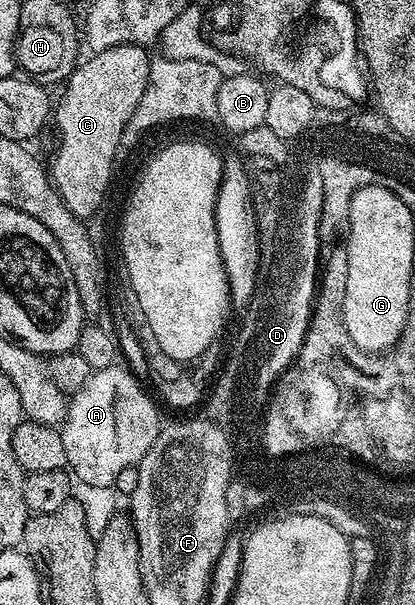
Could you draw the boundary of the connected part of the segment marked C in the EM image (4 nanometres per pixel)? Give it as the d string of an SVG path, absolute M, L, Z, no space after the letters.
M133 42L108 44L105 50L97 52L93 58L85 57L73 70L72 75L63 83L64 95L60 103L54 106L54 126L60 143L56 146L56 155L50 162L50 177L60 193L60 199L74 212L74 216L85 220L104 202L104 193L112 182L112 165L116 162L116 153L122 150L120 141L122 132L134 116L134 108L142 100L142 92L146 92L146 84L150 76L153 59L148 58L149 51L143 46L136 46Z

